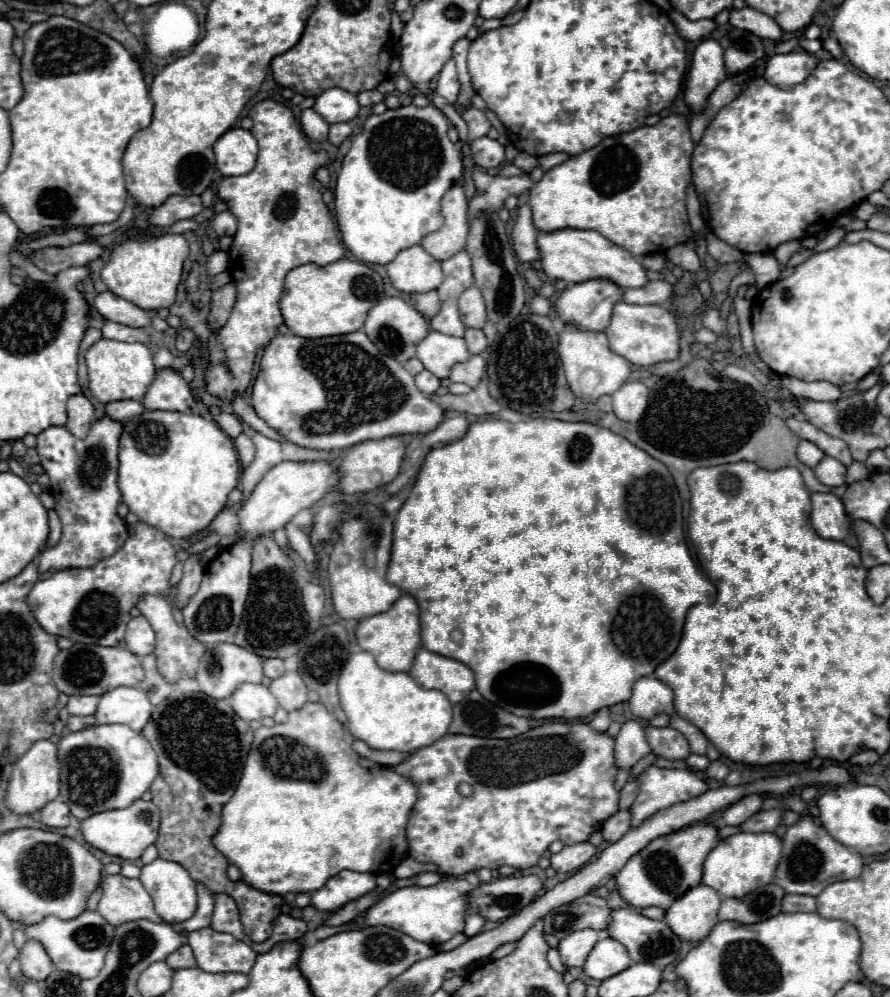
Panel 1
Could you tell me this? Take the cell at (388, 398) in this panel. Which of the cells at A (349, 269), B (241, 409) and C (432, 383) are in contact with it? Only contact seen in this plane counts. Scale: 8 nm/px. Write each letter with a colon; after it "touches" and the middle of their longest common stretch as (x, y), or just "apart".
A: touches (324, 336)
B: touches (264, 420)
C: touches (420, 389)

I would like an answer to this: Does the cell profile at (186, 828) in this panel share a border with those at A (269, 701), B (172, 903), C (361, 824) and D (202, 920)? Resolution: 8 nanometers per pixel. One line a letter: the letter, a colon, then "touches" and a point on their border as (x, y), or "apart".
A: touches (236, 713)
B: touches (180, 865)
C: touches (226, 803)
D: touches (206, 887)

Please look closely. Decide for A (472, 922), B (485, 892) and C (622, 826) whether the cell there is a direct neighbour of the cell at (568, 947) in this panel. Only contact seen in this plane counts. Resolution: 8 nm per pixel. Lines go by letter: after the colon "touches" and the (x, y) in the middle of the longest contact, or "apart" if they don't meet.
A: apart
B: apart
C: apart

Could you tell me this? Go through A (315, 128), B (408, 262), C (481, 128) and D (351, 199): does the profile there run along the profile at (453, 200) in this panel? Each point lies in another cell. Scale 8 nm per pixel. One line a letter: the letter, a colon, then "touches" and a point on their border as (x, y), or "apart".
A: apart
B: touches (429, 253)
C: apart
D: touches (441, 214)

